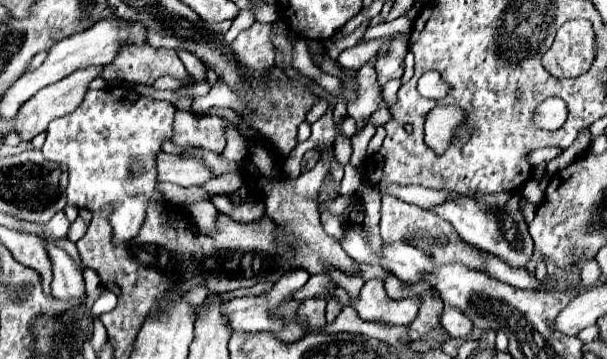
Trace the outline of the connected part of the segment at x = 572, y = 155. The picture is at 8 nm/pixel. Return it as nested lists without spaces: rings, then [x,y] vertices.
[[[583,128],[583,130],[579,132],[579,136],[575,138],[575,142],[573,142],[567,150],[563,150],[561,156],[557,156],[555,160],[551,160],[551,162],[547,164],[547,172],[553,176],[555,172],[559,172],[559,170],[563,170],[565,166],[569,166],[573,160],[577,160],[581,154],[587,152],[589,142],[591,142],[591,132],[589,132],[589,128]]]

